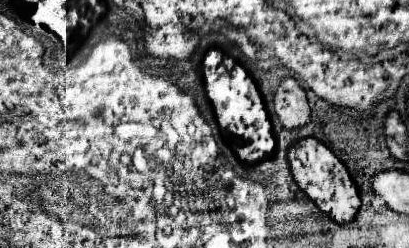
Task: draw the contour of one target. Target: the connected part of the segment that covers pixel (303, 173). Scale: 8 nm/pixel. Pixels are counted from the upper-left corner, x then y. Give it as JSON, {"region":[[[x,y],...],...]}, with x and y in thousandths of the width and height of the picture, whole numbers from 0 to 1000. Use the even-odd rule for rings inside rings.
{"region":[[[748,552],[733,560],[724,585],[709,585],[704,601],[704,657],[714,681],[714,714],[729,738],[729,754],[797,859],[807,867],[822,899],[851,899],[866,883],[875,835],[880,835],[880,794],[875,762],[841,673],[841,657],[778,560]]]}

